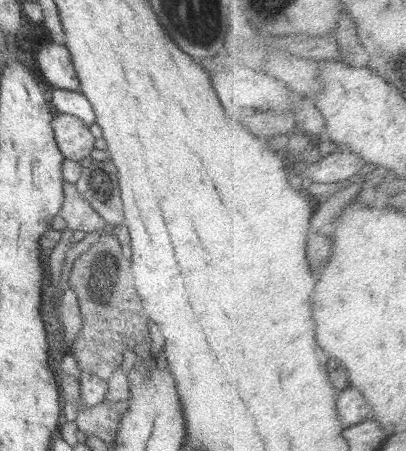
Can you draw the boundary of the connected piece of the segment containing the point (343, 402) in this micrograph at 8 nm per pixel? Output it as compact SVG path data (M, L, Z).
M356 386L341 391L338 411L346 429L362 424L375 416L373 405L368 401L365 392Z

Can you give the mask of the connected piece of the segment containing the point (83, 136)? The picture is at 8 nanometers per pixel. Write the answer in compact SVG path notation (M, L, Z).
M58 112L54 114L51 125L54 140L64 158L78 162L90 157L90 153L95 149L96 139L89 125L83 120L71 114Z

